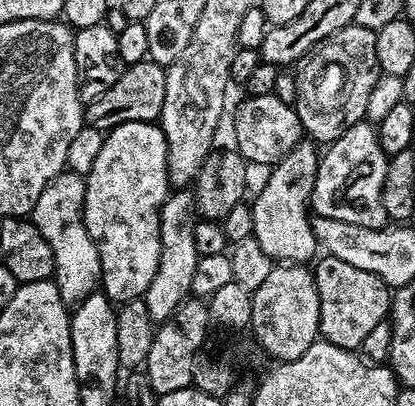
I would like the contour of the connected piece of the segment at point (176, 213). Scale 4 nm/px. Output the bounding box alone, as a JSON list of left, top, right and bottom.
[144,188,199,323]

